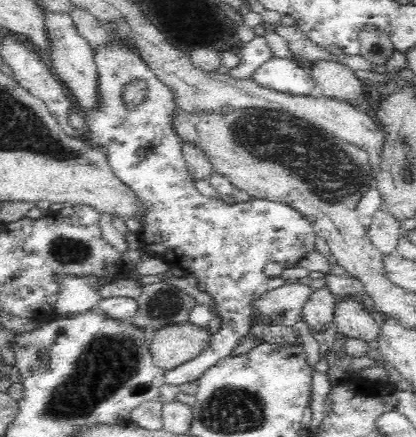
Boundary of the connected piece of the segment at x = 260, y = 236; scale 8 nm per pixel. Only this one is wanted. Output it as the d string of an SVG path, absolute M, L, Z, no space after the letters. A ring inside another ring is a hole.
M114 39L114 46L112 48L104 48L104 50L94 50L94 60L96 61L96 68L98 69L98 91L100 91L100 102L101 110L93 110L90 115L84 116L87 121L86 128L86 140L89 141L91 145L95 145L97 148L101 148L106 154L110 167L116 174L116 177L127 186L130 186L136 195L142 199L142 201L148 202L148 212L144 218L140 218L140 224L142 224L142 229L139 233L140 244L148 247L147 249L151 251L152 255L158 259L164 260L169 266L177 266L186 273L194 274L194 278L198 280L200 285L206 287L206 294L210 294L216 303L217 313L221 316L222 321L220 322L220 329L211 336L210 348L201 352L196 358L190 359L188 362L181 364L180 366L174 367L173 369L167 370L164 373L165 383L170 384L170 386L182 386L182 384L188 384L188 382L196 382L208 368L212 368L219 360L226 358L232 354L232 350L240 344L240 340L244 338L250 332L250 309L249 302L260 293L266 292L267 290L279 287L283 284L283 279L279 277L266 276L264 273L264 268L266 264L271 262L279 263L283 268L286 268L290 264L297 264L303 260L311 251L316 250L316 236L317 233L314 227L310 224L310 221L300 212L298 209L292 207L289 204L282 204L278 201L264 200L264 199L252 199L244 201L242 203L226 204L220 198L207 198L202 196L198 192L198 188L195 186L195 180L190 176L188 172L188 164L184 160L184 150L182 150L182 144L180 139L176 137L174 129L172 129L172 114L174 114L174 109L176 109L176 102L173 98L170 89L142 62L135 52L132 52L127 46L124 46L121 42L117 42ZM134 82L143 82L145 84L145 95L139 100L140 104L137 107L129 108L124 102L124 92L126 91L126 84L134 84Z

